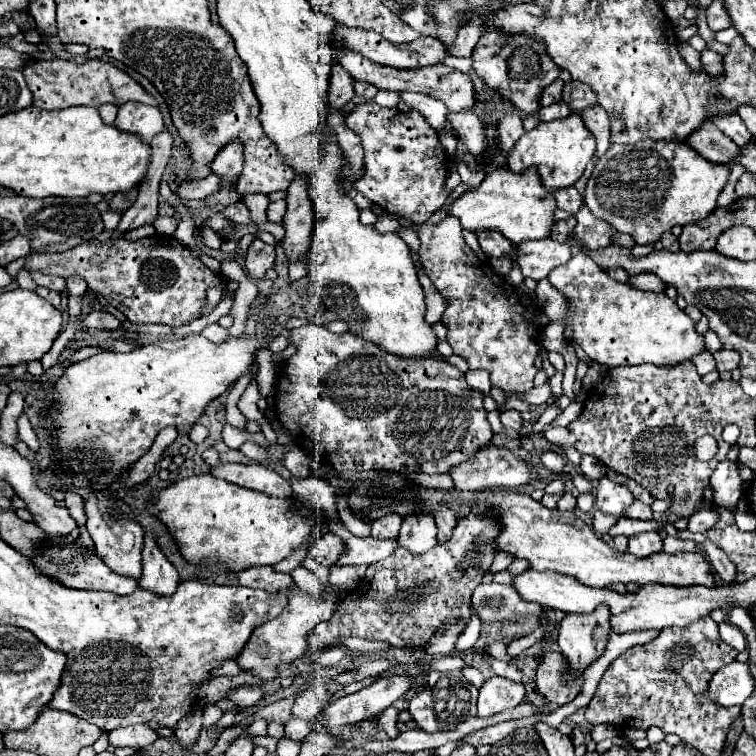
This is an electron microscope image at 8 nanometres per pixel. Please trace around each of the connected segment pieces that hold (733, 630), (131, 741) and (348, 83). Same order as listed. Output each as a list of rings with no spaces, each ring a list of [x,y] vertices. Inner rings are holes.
[[[728,621],[720,623],[720,637],[722,637],[724,643],[728,643],[738,653],[742,653],[746,649],[746,639],[744,639],[742,631],[738,627],[734,627],[732,623],[728,623]]]
[[[130,725],[108,733],[108,743],[112,747],[146,747],[158,739],[158,733],[150,725]]]
[[[340,65],[332,67],[330,77],[330,105],[342,111],[354,99],[354,79]]]

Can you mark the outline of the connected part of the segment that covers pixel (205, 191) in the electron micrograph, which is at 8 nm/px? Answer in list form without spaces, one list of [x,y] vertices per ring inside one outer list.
[[[210,173],[206,179],[200,179],[200,181],[184,181],[184,183],[180,183],[176,195],[180,199],[194,199],[194,201],[198,201],[198,199],[204,199],[206,195],[216,193],[220,189],[218,181],[220,179],[214,173]]]

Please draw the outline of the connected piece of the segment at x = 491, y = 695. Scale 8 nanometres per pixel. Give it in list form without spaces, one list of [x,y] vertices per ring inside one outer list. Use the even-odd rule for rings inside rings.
[[[492,677],[480,687],[478,717],[492,717],[506,709],[512,709],[524,699],[524,685],[506,677]]]

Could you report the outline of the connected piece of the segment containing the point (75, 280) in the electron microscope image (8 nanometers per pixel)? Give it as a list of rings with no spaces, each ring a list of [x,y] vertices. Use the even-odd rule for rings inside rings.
[[[70,275],[66,279],[66,285],[68,285],[70,295],[84,295],[88,291],[88,285],[86,285],[86,281],[80,275]]]

